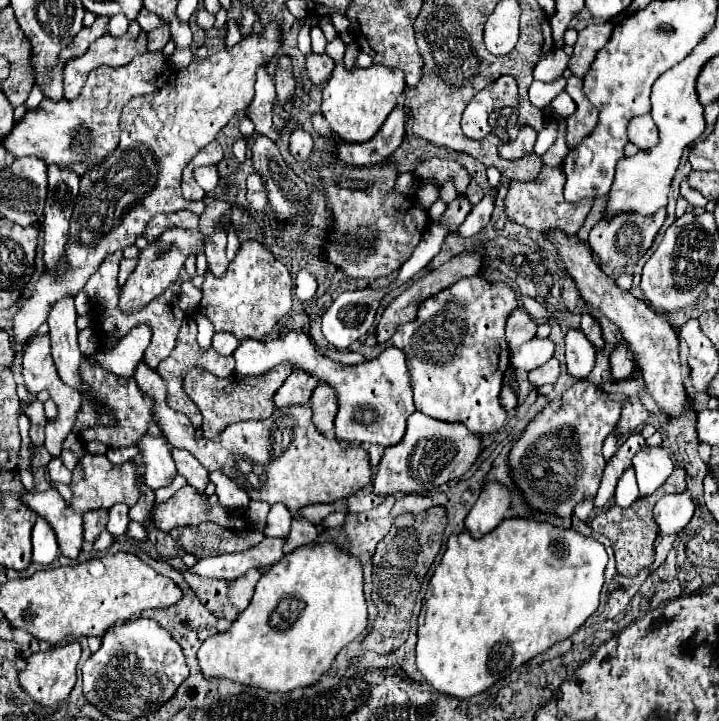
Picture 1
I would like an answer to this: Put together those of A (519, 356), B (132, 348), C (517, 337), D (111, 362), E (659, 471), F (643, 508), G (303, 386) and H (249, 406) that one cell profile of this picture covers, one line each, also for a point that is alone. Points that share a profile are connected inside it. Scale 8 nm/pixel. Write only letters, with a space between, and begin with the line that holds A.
A
B D
C
E
F
G
H

